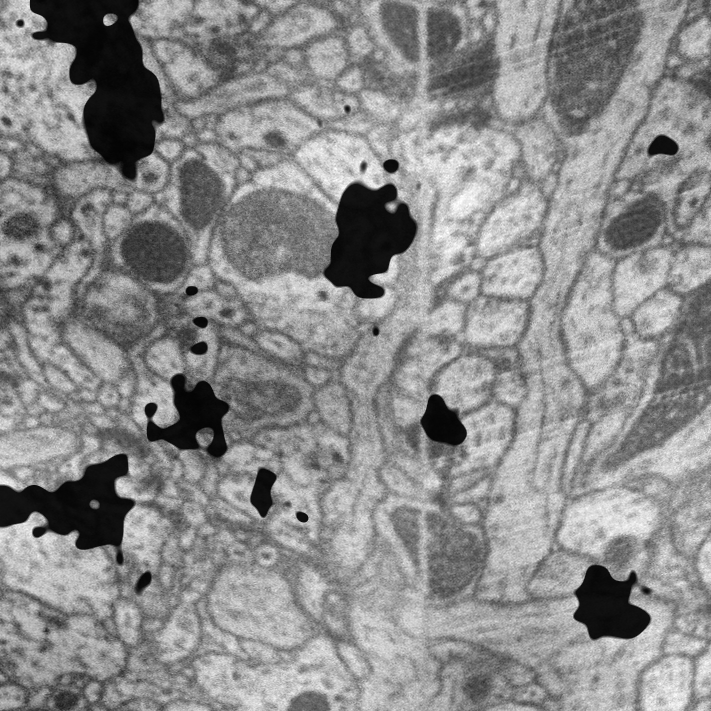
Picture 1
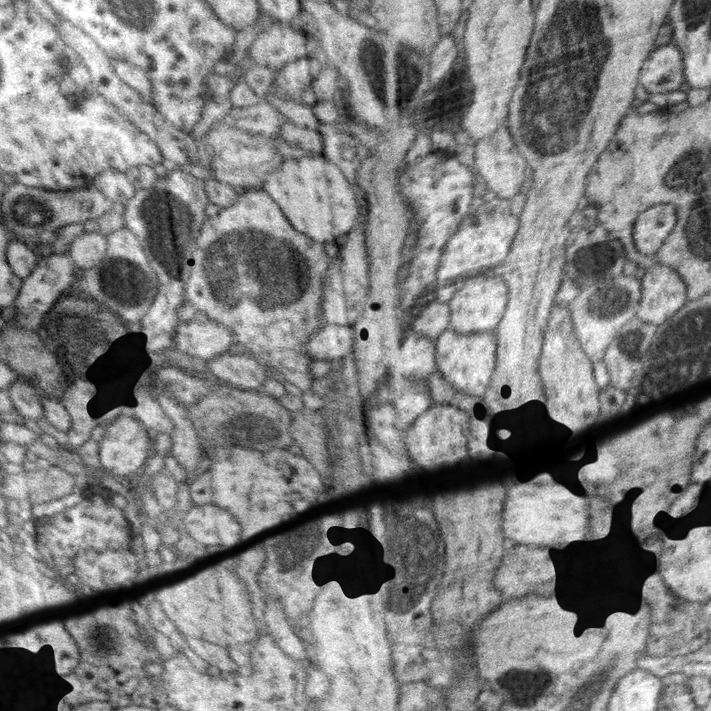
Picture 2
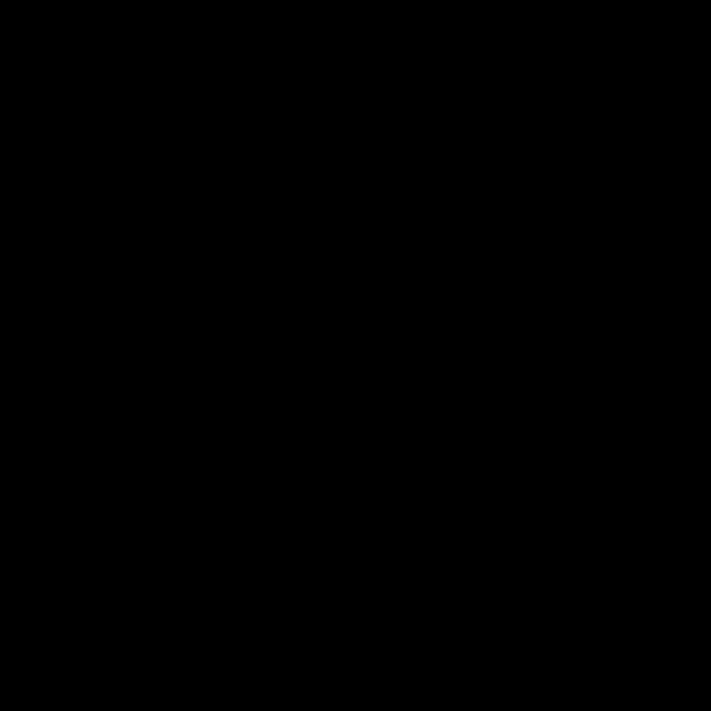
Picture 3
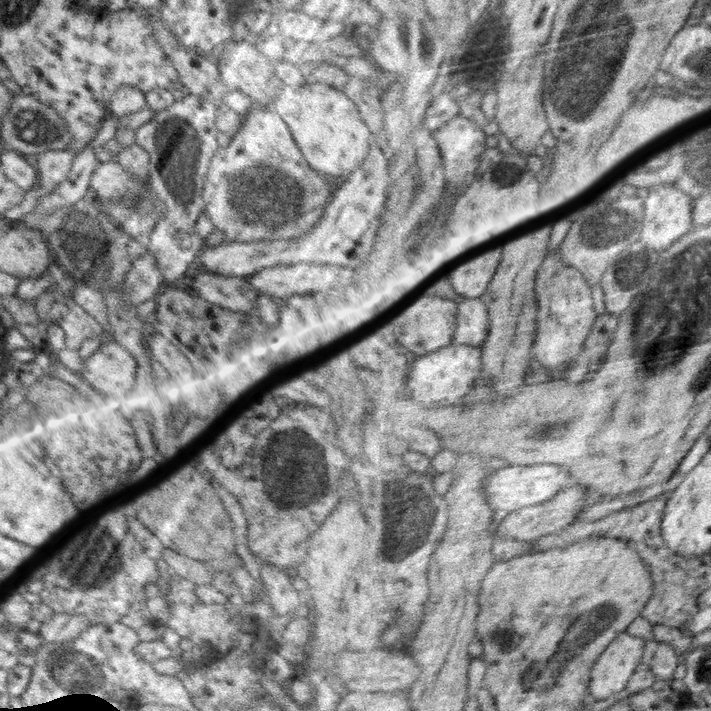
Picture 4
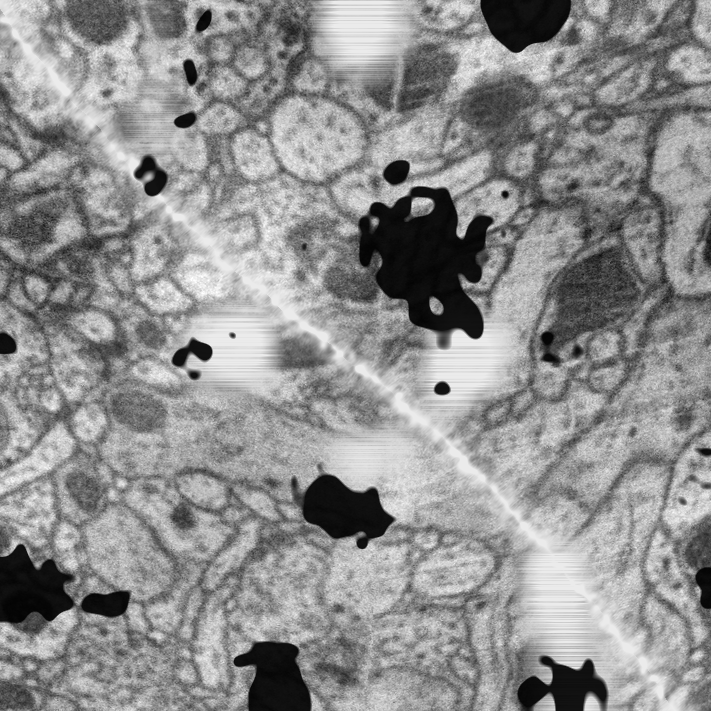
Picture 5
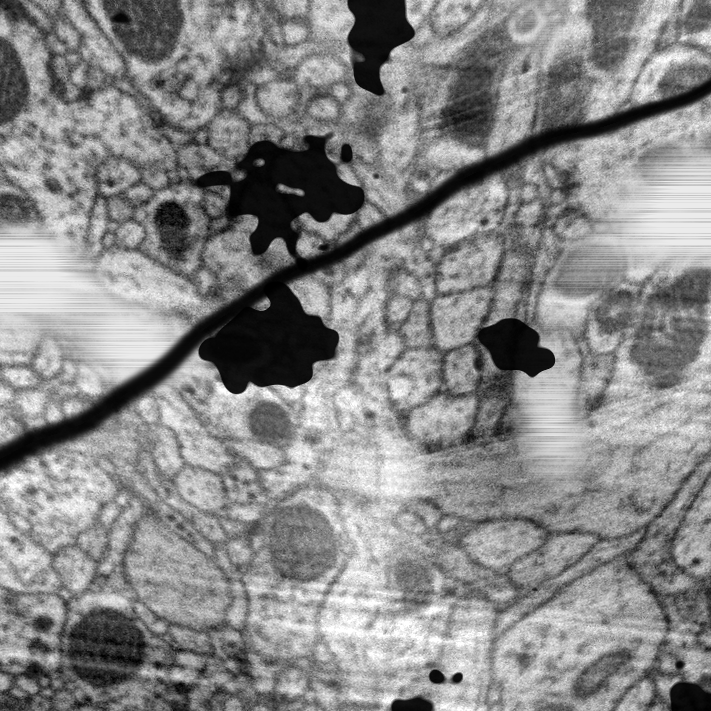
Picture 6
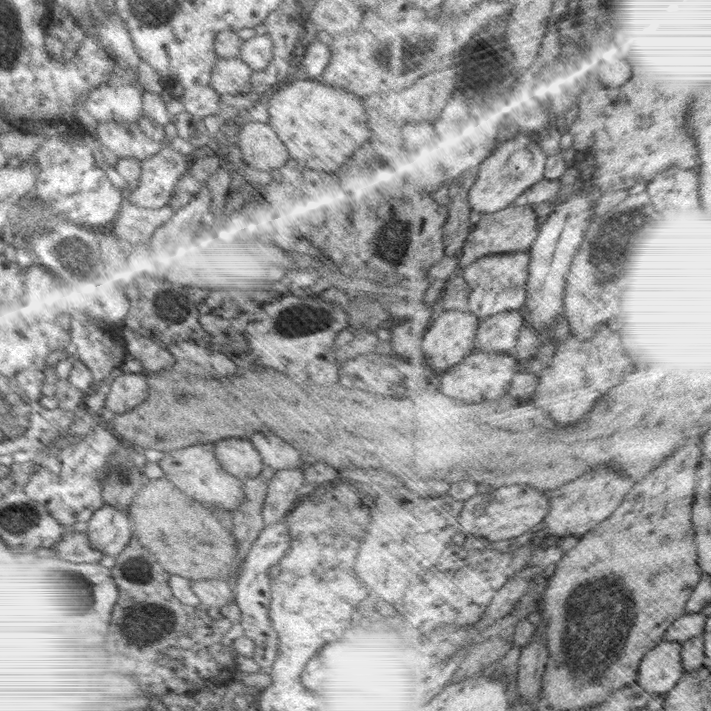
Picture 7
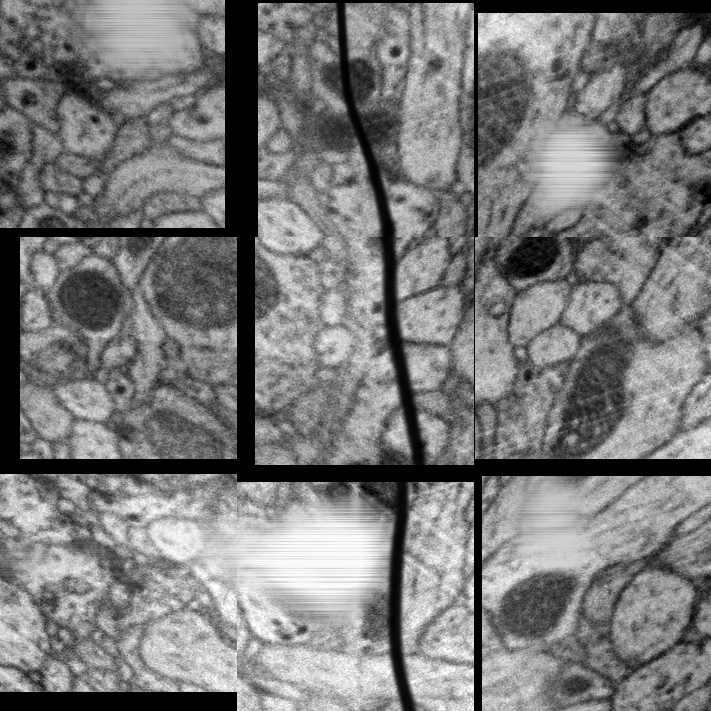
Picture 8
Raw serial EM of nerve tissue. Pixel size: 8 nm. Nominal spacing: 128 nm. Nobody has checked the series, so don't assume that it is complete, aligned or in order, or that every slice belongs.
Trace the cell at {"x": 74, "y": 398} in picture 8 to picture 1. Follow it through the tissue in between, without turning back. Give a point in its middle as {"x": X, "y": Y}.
{"x": 165, "y": 357}

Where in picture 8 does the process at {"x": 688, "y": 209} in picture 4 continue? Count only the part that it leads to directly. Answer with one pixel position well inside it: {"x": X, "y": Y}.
{"x": 594, "y": 304}

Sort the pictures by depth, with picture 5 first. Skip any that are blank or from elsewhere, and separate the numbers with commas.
5, 7, 6, 4, 2, 1, 8

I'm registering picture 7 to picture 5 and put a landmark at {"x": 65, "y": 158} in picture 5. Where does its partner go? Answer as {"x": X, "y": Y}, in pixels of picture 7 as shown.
{"x": 55, "y": 145}

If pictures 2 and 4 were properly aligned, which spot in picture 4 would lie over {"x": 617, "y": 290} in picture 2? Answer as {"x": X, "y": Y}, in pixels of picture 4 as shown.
{"x": 621, "y": 217}

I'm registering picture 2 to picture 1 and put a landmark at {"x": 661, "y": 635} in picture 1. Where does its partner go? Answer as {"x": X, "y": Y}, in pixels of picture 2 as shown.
{"x": 621, "y": 649}

